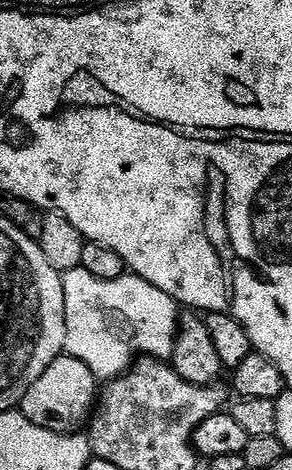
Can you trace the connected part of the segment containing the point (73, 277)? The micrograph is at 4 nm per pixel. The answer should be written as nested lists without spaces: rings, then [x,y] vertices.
[[[81,268],[71,269],[62,274],[62,278],[65,291],[64,354],[81,359],[95,373],[96,380],[108,381],[120,377],[131,368],[140,355],[156,359],[170,358],[175,346],[181,309],[173,298],[165,295],[165,291],[153,287],[153,283],[134,275],[124,275],[112,281],[93,279],[89,271]]]

